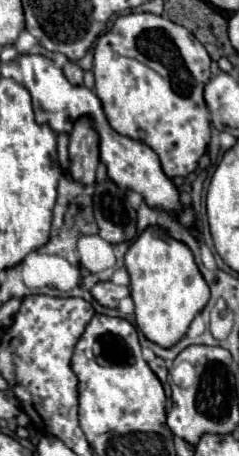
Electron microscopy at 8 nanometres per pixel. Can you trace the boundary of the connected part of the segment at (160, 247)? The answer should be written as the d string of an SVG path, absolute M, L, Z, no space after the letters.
M147 227L125 253L125 267L131 277L131 297L135 301L135 323L143 335L161 345L173 347L185 333L189 323L209 299L209 285L203 279L191 249L173 239L161 227Z

